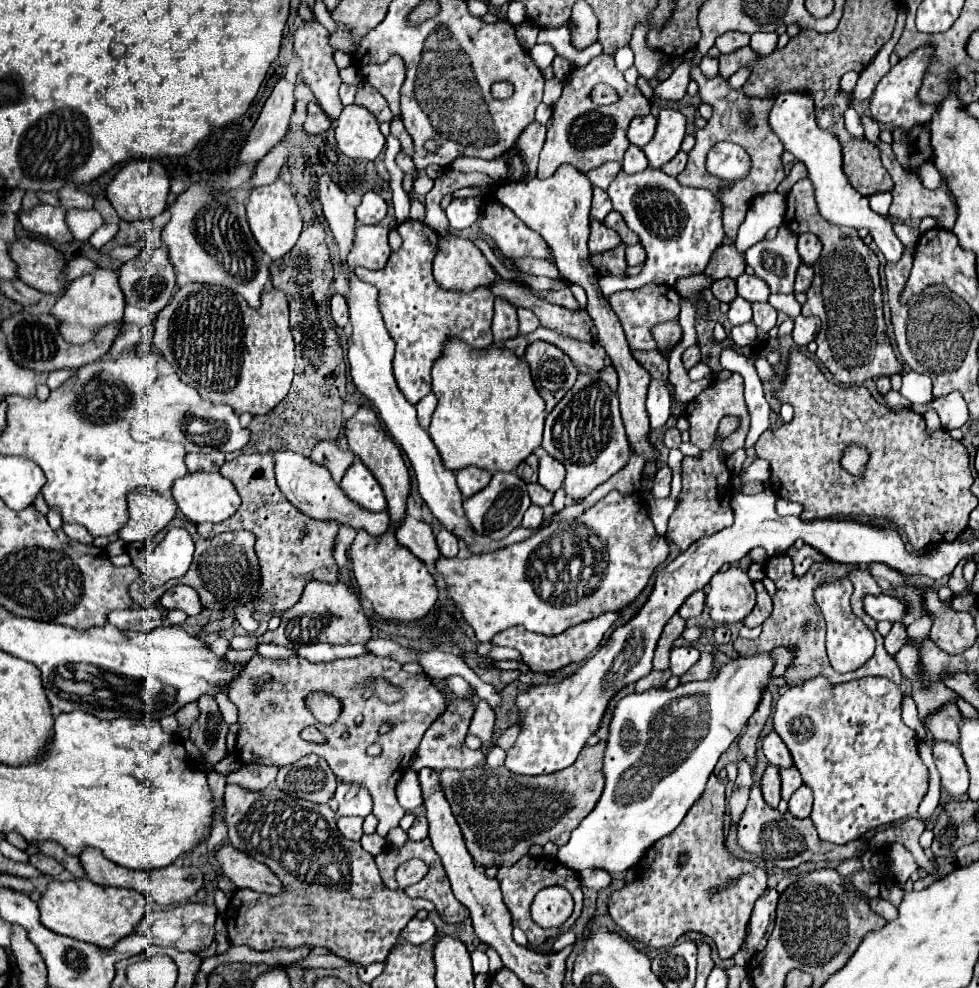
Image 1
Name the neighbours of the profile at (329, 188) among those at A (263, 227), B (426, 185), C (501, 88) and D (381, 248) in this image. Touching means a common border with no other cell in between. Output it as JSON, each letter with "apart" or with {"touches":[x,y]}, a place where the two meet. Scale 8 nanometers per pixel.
{"A":"apart","B":"apart","C":"apart","D":{"touches":[352,248]}}

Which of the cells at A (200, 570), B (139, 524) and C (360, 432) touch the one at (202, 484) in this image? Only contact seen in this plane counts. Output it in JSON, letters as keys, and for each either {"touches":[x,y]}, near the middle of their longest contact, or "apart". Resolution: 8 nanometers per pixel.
{"A":{"touches":[190,520]},"B":{"touches":[176,503]},"C":"apart"}

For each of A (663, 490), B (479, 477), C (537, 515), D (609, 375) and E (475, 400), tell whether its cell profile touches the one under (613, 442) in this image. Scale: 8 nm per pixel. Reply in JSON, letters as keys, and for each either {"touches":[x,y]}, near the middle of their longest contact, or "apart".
{"A":"apart","B":"apart","C":"apart","D":{"touches":[607,384]},"E":{"touches":[543,429]}}

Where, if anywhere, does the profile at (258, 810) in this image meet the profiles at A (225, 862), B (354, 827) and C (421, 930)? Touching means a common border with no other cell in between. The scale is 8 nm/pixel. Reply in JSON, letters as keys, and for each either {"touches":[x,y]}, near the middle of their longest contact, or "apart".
{"A":{"touches":[262,863]},"B":{"touches":[342,834]},"C":{"touches":[404,928]}}

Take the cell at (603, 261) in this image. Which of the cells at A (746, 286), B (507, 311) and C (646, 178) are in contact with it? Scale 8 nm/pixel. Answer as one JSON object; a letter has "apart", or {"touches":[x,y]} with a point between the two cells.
{"A":"apart","B":"apart","C":{"touches":[612,274]}}

